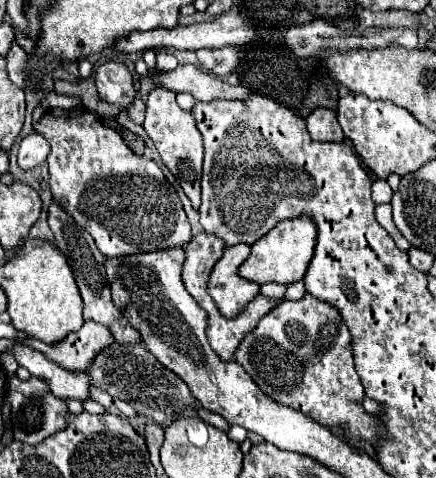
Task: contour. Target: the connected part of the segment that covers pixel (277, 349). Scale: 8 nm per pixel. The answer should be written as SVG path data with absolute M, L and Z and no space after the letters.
M308 292L302 300L284 300L270 310L236 350L236 362L276 402L300 410L328 429L344 425L344 440L364 438L376 444L382 434L380 420L360 406L364 388L354 370L348 326L332 304L324 304Z

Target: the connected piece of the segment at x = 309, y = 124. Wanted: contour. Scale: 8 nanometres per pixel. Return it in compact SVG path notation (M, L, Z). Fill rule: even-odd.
M316 108L306 118L306 128L316 142L342 142L344 134L336 120L336 112L328 108Z

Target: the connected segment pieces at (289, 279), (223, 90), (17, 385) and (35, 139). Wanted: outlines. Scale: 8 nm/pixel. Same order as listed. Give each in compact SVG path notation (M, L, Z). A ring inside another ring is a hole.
M298 216L292 220L282 220L262 236L254 246L248 256L248 260L240 266L240 276L246 280L266 284L266 282L280 282L280 284L292 284L304 278L306 268L314 256L314 246L316 246L316 224L312 224L310 216Z
M180 64L172 72L160 72L152 76L162 88L170 88L172 92L190 92L196 100L208 102L216 98L224 100L248 100L252 96L250 88L238 84L230 86L228 82L218 80L216 76L200 70L194 64Z
M12 376L8 380L8 388L6 388L6 400L12 404L12 430L14 430L14 440L24 442L24 444L38 444L44 438L48 438L50 434L64 430L66 428L66 416L68 412L68 404L56 396L52 396L48 384L44 384L44 380L32 376L30 380L22 382L20 378Z
M32 132L32 134L24 136L24 138L22 138L22 142L20 142L18 166L20 166L20 168L24 168L24 170L36 168L36 166L40 166L42 162L46 162L48 152L50 152L48 142L46 142L40 134Z

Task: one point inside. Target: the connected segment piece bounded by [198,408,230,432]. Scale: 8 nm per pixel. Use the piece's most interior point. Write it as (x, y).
(216, 420)

